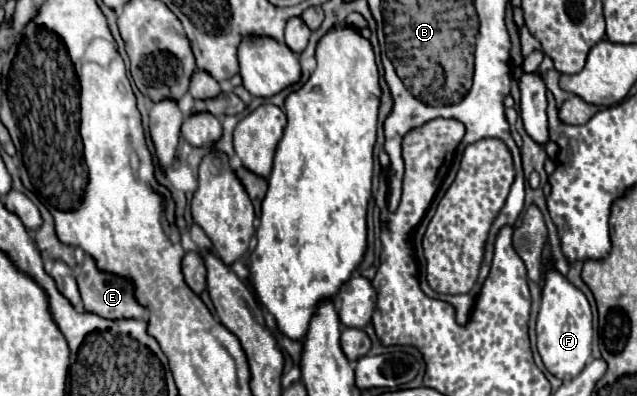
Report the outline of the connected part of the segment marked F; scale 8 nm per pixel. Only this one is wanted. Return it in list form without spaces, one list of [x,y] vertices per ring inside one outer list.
[[[555,260],[547,262],[545,284],[541,292],[541,308],[537,314],[537,350],[543,358],[545,368],[559,380],[575,378],[591,356],[591,308],[585,294],[575,288],[557,268]]]

